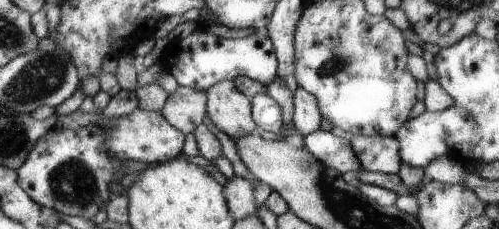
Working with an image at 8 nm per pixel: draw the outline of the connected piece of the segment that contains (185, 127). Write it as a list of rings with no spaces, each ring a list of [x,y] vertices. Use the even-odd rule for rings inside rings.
[[[179,86],[169,94],[165,105],[160,109],[164,118],[185,135],[205,121],[206,90],[196,90]]]

